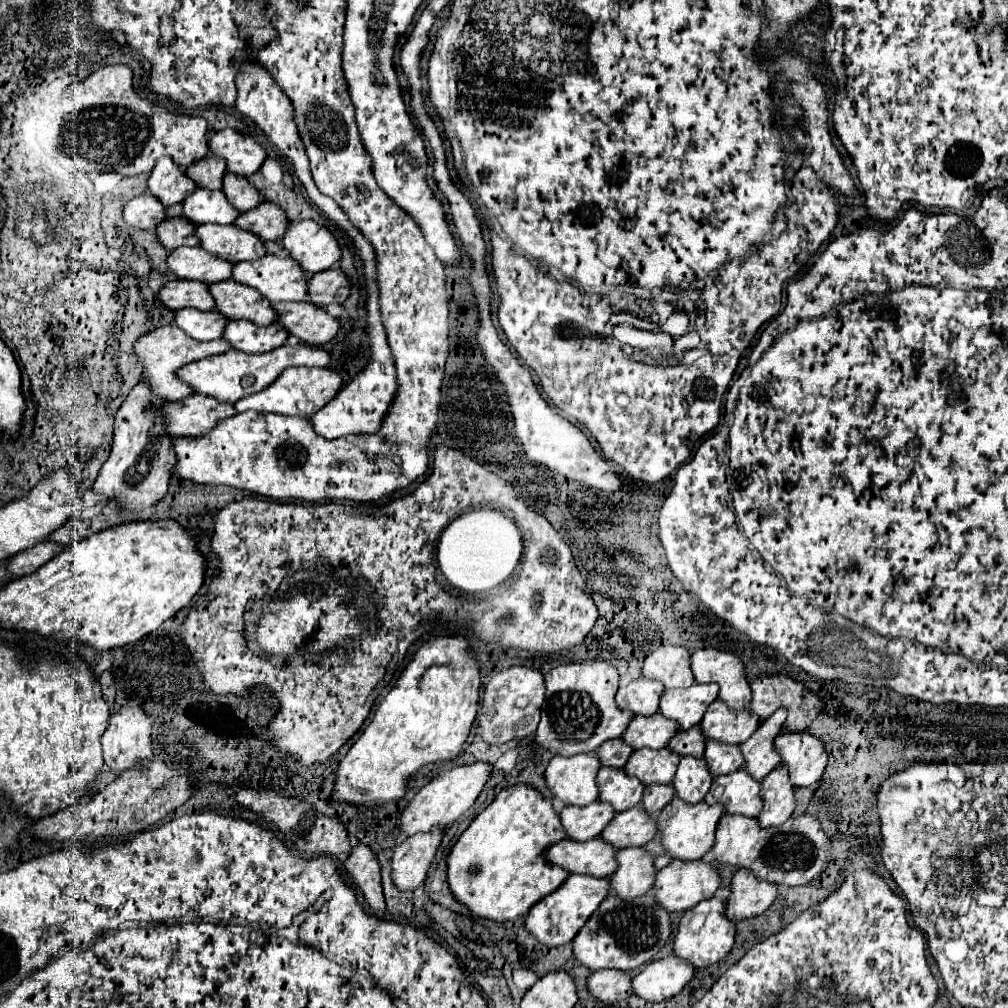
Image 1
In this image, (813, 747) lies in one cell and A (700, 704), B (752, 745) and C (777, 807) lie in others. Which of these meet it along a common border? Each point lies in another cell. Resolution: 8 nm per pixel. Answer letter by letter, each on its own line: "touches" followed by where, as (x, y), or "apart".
A: apart
B: touches (775, 748)
C: touches (788, 774)

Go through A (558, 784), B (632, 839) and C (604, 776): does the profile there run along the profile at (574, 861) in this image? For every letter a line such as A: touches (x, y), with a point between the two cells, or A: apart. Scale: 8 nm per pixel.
A: apart
B: touches (607, 843)
C: apart

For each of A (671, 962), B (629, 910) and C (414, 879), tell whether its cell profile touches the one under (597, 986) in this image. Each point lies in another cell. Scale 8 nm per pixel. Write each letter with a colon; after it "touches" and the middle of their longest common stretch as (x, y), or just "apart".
A: touches (631, 984)
B: touches (612, 968)
C: apart

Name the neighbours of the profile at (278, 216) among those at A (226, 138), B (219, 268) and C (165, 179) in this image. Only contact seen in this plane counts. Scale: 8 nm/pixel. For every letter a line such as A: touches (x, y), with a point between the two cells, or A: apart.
A: apart
B: apart
C: apart

